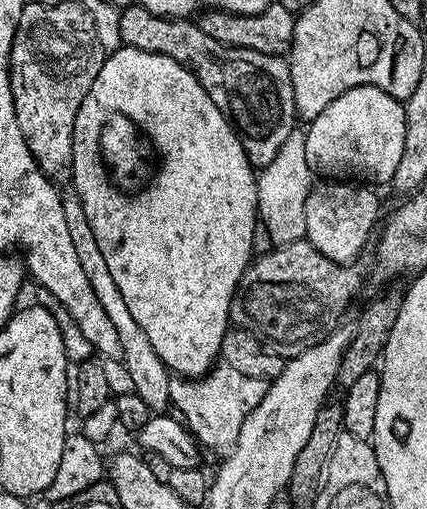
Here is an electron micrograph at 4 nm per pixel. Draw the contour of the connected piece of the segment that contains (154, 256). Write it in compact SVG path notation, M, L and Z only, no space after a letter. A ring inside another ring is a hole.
M123 45L105 61L103 59L96 72L95 81L89 87L87 97L83 99L83 104L79 107L79 112L76 113L75 125L72 129L72 157L69 166L69 174L71 173L73 179L71 185L77 194L79 208L81 207L87 225L93 235L96 245L94 248L106 260L110 274L127 302L132 317L135 318L135 321L139 323L145 332L147 345L150 349L153 349L152 354L156 358L161 359L169 369L175 369L175 367L212 368L220 356L222 339L229 330L229 309L232 297L244 271L253 259L252 239L254 227L259 219L257 177L254 168L247 161L242 143L239 141L237 134L234 133L227 115L213 103L211 97L209 97L207 91L203 89L193 73L179 65L177 61L172 60L171 57ZM117 113L125 113L135 123L145 125L151 131L151 135L155 137L155 143L157 143L159 153L161 153L161 155L155 157L155 161L151 161L151 163L159 163L161 165L161 167L155 167L155 171L159 173L155 179L143 181L143 169L141 169L143 161L127 161L127 163L123 163L123 161L117 161L115 157L103 157L103 159L109 159L109 161L89 161L89 159L97 159L97 157L89 157L89 151L95 149L93 139L97 139L97 143L101 145L101 127L111 127L109 129L109 137L113 137L111 141L115 141L113 117Z

